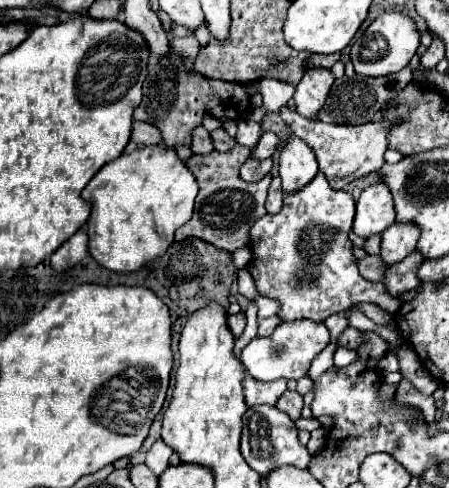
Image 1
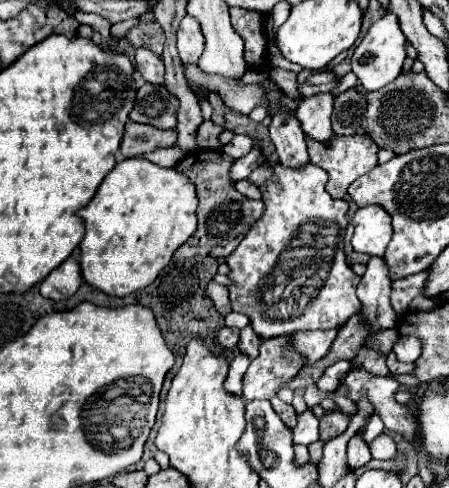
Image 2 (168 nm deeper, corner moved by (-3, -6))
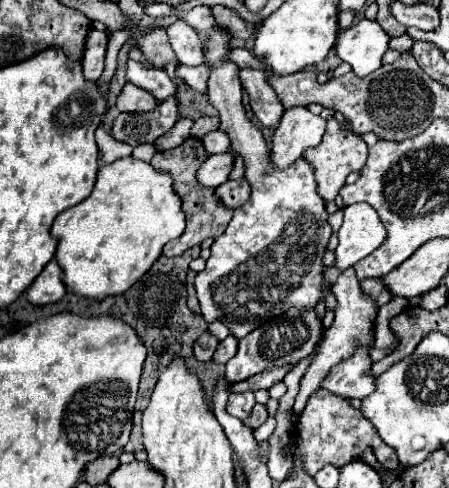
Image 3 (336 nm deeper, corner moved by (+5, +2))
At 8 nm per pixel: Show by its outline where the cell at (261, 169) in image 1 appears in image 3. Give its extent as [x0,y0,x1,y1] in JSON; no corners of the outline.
[214,178,250,210]

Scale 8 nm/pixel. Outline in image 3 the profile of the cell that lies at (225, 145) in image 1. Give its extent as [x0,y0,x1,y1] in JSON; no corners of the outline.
[156,118,192,152]

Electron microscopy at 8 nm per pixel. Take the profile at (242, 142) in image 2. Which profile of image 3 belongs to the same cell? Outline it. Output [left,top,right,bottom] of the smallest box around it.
[202,130,230,156]

